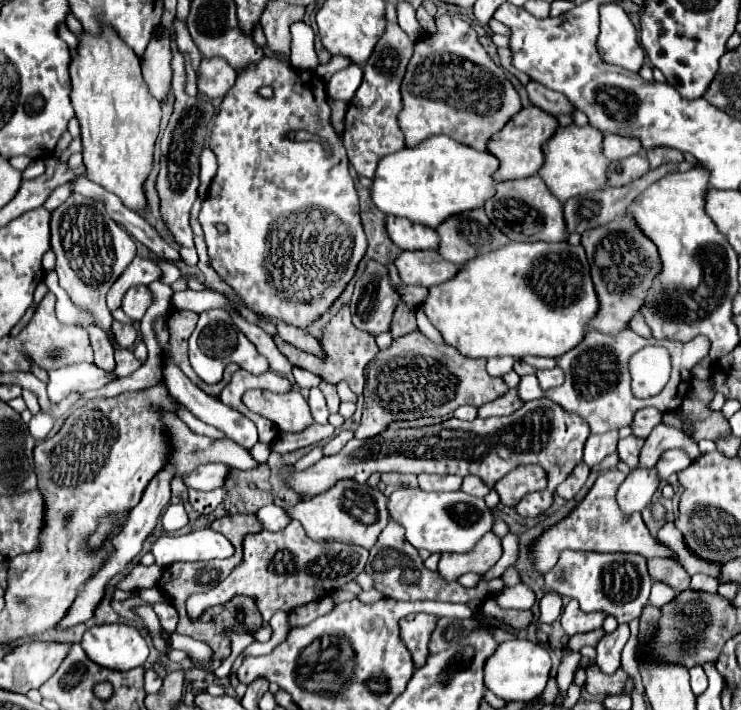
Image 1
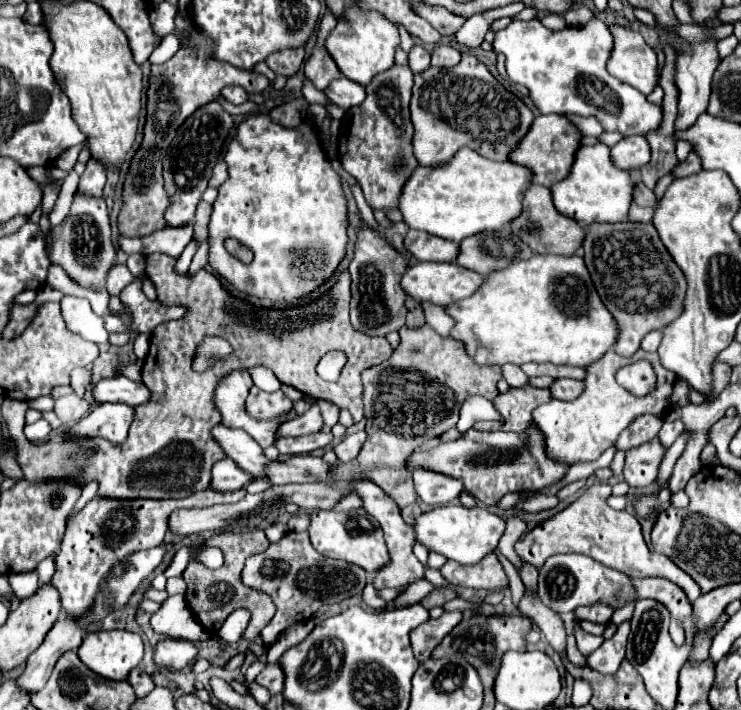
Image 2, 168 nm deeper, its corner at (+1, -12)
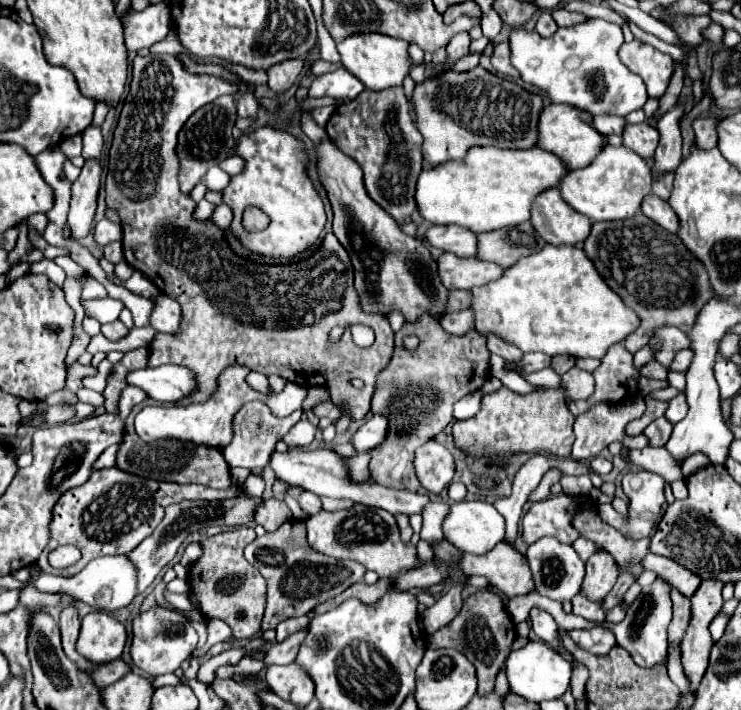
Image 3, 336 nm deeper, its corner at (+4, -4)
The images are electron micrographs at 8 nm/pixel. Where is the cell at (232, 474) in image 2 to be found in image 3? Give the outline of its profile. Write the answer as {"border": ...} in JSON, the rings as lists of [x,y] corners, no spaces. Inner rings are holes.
{"border":[[[247,402],[233,418],[233,440],[229,446],[223,448],[223,456],[227,460],[227,464],[231,468],[235,466],[243,466],[243,468],[257,468],[257,466],[267,466],[269,458],[275,450],[275,444],[287,434],[287,430],[297,424],[297,420],[301,418],[301,410],[285,416],[285,418],[277,418],[269,412],[269,408],[263,402]]]}

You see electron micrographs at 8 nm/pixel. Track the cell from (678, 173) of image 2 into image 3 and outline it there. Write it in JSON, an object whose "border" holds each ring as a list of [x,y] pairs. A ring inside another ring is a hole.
{"border":[[[705,116],[705,118],[695,118],[693,130],[695,130],[695,142],[699,148],[715,148],[717,146],[717,124],[721,120],[715,116]]]}

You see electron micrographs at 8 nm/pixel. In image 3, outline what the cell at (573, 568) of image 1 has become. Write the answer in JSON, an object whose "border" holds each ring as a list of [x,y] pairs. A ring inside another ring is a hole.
{"border":[[[541,538],[527,548],[525,556],[529,560],[533,580],[537,584],[539,594],[543,594],[551,600],[563,602],[563,600],[571,600],[579,592],[583,578],[585,578],[585,564],[569,544],[563,544],[555,538]]]}

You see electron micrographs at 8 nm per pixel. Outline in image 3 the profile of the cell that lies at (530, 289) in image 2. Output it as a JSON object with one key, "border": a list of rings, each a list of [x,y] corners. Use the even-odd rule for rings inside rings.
{"border":[[[547,244],[541,252],[521,258],[513,268],[505,270],[501,280],[473,288],[473,310],[475,326],[483,336],[495,332],[521,348],[521,352],[543,352],[547,356],[567,354],[573,358],[603,358],[609,346],[623,342],[641,324],[639,316],[621,302],[599,276],[593,262],[577,246]]]}

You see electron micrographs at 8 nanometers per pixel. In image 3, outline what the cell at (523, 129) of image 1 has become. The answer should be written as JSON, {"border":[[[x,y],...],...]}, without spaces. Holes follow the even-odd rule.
{"border":[[[551,104],[543,108],[537,146],[547,152],[557,154],[571,170],[589,166],[593,158],[605,148],[605,144],[607,144],[607,138],[595,130],[593,116],[587,110],[581,110],[569,104]]]}

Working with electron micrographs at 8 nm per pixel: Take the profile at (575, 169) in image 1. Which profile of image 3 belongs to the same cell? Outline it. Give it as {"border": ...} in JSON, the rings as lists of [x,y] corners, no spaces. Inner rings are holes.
{"border":[[[605,146],[593,164],[569,172],[559,190],[571,208],[589,216],[593,222],[627,220],[639,212],[643,198],[651,192],[651,168],[641,156],[625,146]]]}

